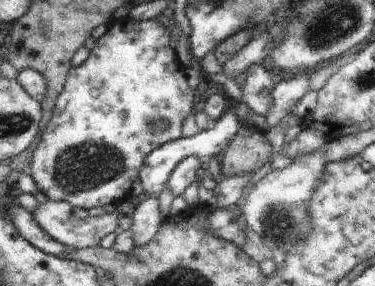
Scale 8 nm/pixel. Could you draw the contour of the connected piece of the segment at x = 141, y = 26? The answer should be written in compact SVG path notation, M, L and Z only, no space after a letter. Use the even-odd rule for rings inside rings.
M126 16L122 19L113 21L108 27L107 32L96 40L95 47L90 51L88 58L80 65L69 69L63 90L55 99L51 118L47 123L47 127L41 134L41 141L35 148L33 159L29 166L29 174L37 184L39 191L46 194L51 201L63 201L76 207L89 210L94 206L105 206L105 204L119 204L131 194L133 182L137 180L140 168L145 162L147 155L161 145L174 141L183 137L181 126L183 121L193 111L193 89L187 83L185 66L179 61L176 52L171 48L170 28L166 28L159 24L155 18L148 21L136 21ZM164 121L164 127L158 129L156 123Z

